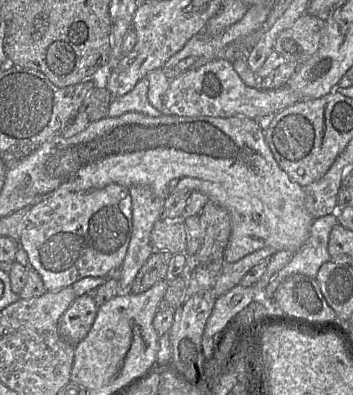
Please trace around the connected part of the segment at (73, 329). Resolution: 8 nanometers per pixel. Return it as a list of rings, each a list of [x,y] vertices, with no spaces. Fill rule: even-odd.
[[[87,294],[77,296],[58,320],[58,331],[61,337],[76,346],[88,335],[98,308],[94,298]]]

